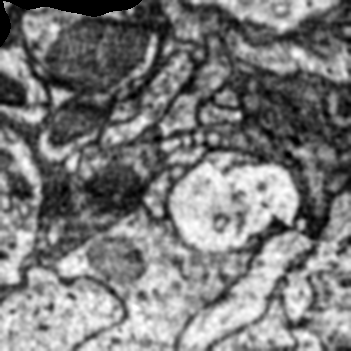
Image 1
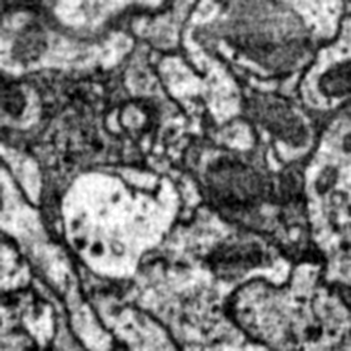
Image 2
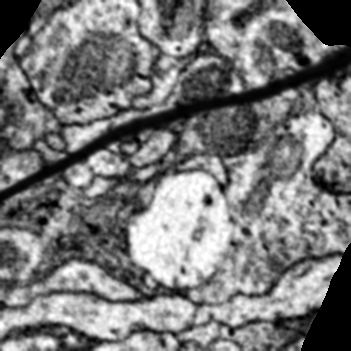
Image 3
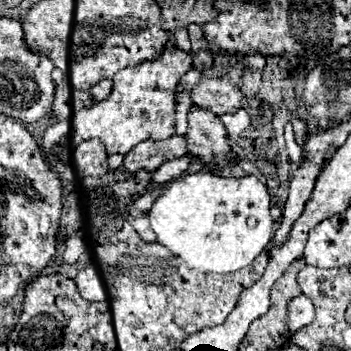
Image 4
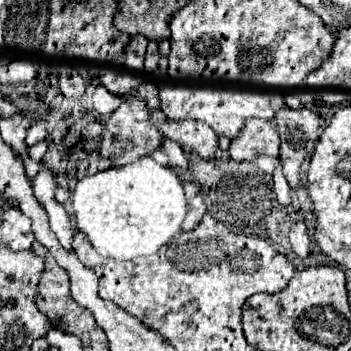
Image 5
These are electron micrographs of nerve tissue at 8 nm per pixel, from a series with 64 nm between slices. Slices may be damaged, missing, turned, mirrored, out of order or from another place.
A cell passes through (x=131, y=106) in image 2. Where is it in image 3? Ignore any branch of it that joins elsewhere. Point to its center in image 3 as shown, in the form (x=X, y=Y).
(x=108, y=163)

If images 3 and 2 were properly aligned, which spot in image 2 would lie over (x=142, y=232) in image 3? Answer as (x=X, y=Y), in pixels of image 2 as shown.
(x=91, y=196)

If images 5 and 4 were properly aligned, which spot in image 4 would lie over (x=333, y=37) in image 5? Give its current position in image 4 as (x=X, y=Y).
(x=26, y=24)

